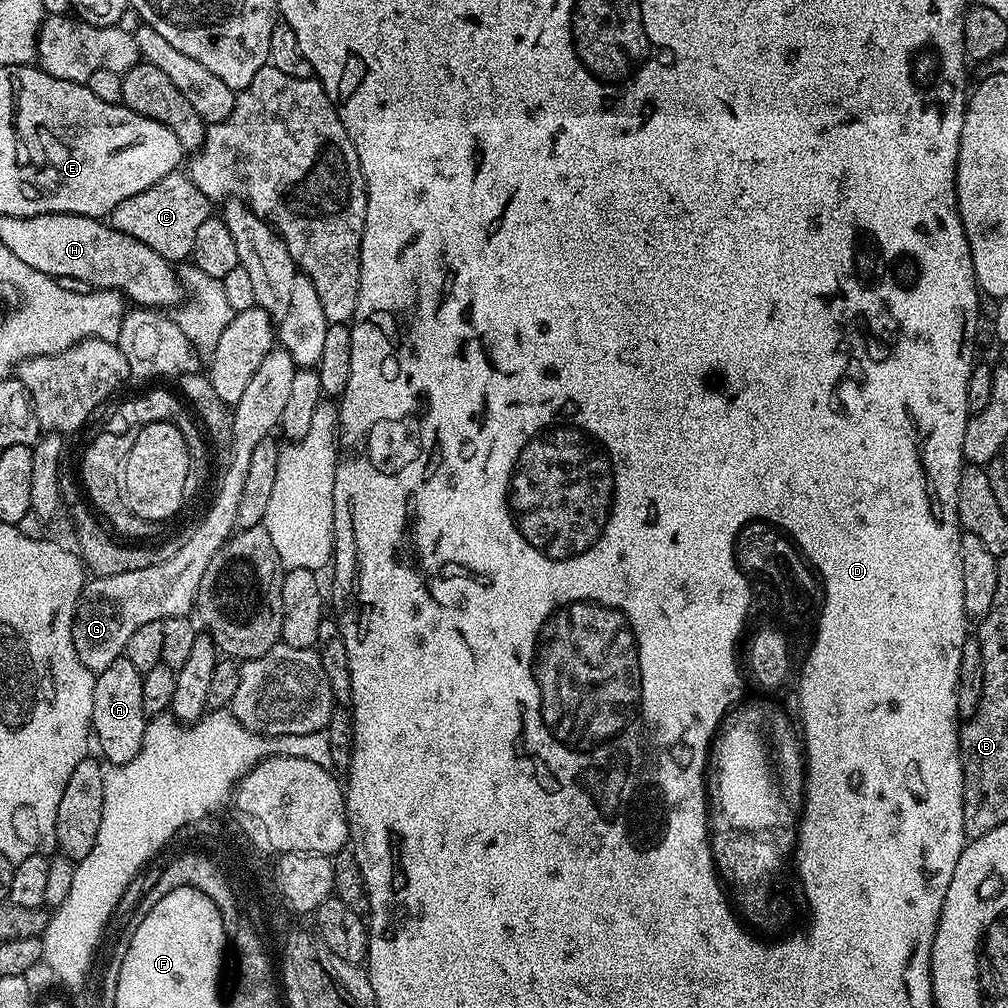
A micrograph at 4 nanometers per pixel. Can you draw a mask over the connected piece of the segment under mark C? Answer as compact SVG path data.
M177 170L154 182L154 186L142 190L142 194L134 194L134 198L126 198L126 202L118 202L110 214L110 224L122 234L150 246L151 250L156 250L168 261L187 261L192 255L198 226L202 226L202 222L206 222L213 212L213 205L206 194L194 186L187 174Z

